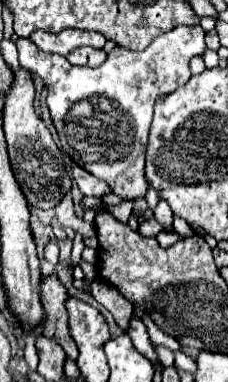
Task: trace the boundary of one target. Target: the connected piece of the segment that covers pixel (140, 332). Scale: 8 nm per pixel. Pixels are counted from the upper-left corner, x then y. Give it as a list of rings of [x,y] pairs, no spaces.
[[[131,318],[131,326],[127,330],[133,346],[145,356],[151,360],[151,364],[159,364],[159,358],[157,358],[157,352],[149,340],[149,334],[147,334],[147,328],[145,324],[139,320],[139,318]]]

